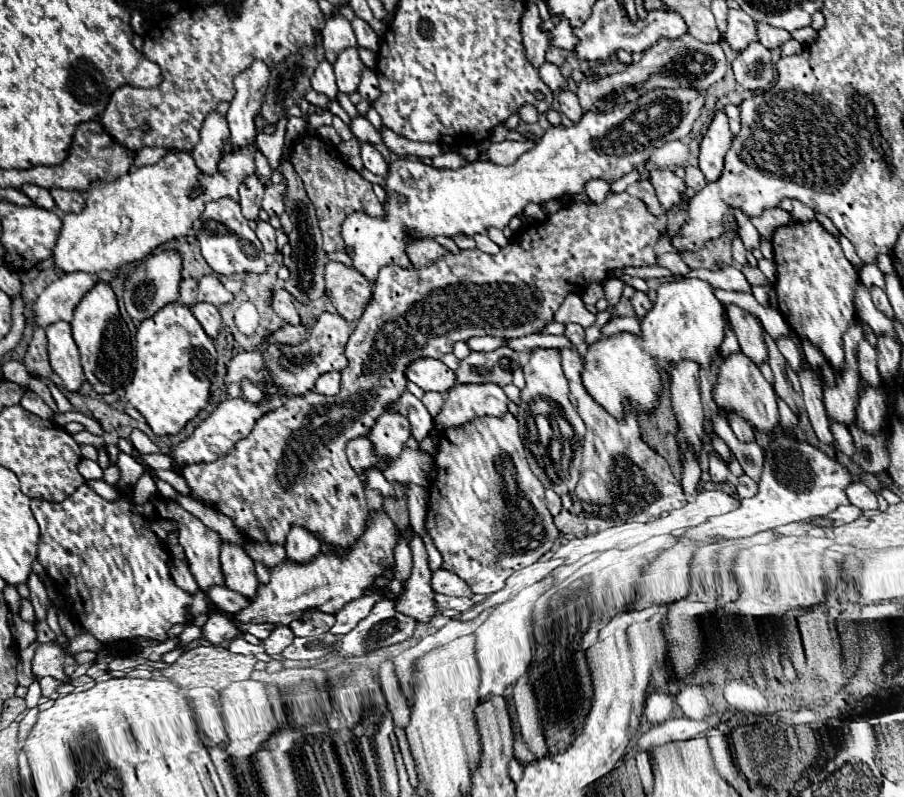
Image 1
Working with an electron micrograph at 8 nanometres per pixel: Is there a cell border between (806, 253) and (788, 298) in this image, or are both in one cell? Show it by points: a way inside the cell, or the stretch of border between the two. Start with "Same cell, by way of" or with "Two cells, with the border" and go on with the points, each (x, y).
Same cell, by way of (820, 291), (809, 289), (798, 290)

